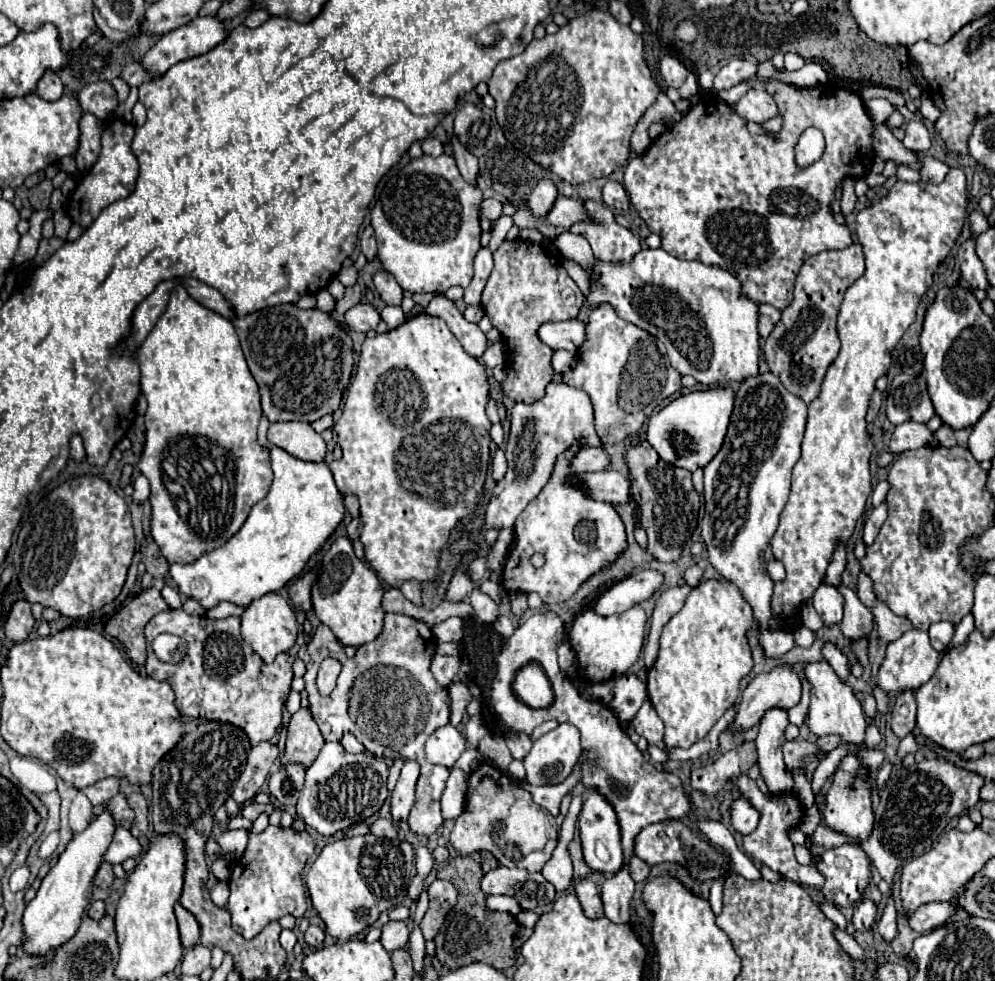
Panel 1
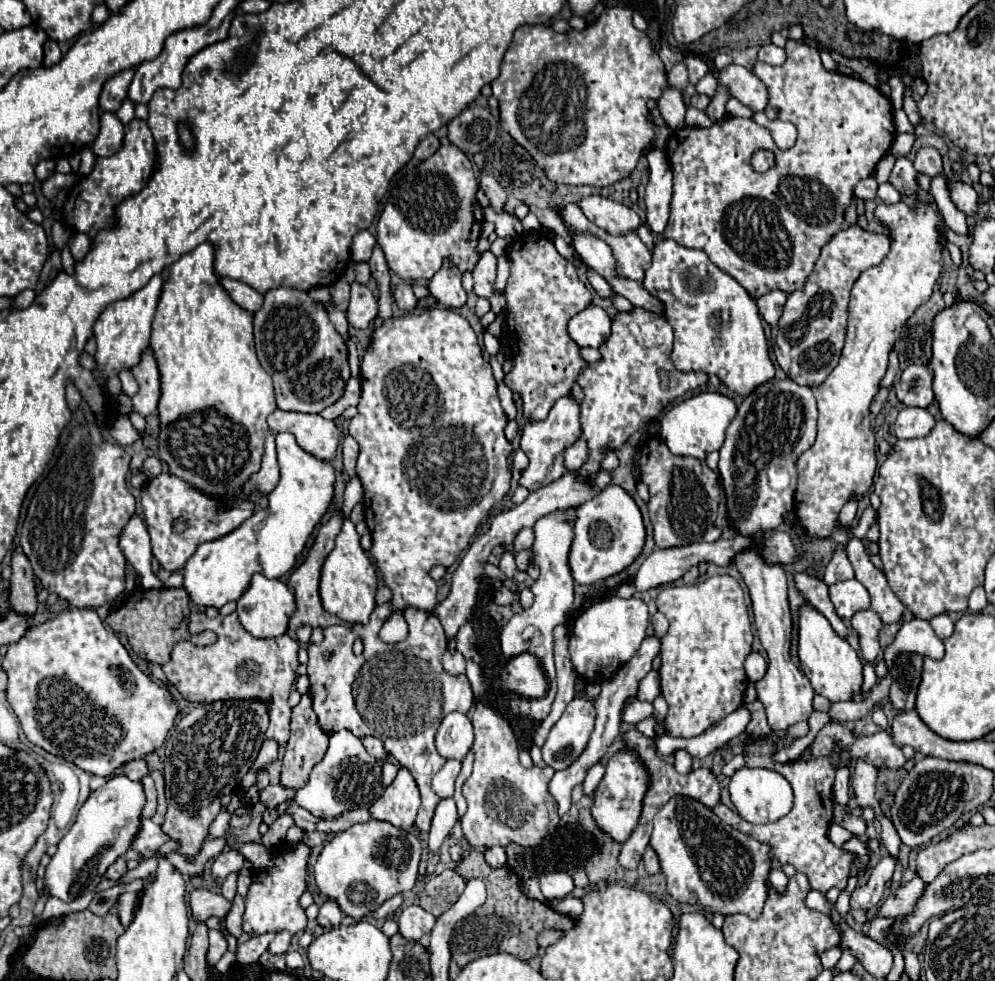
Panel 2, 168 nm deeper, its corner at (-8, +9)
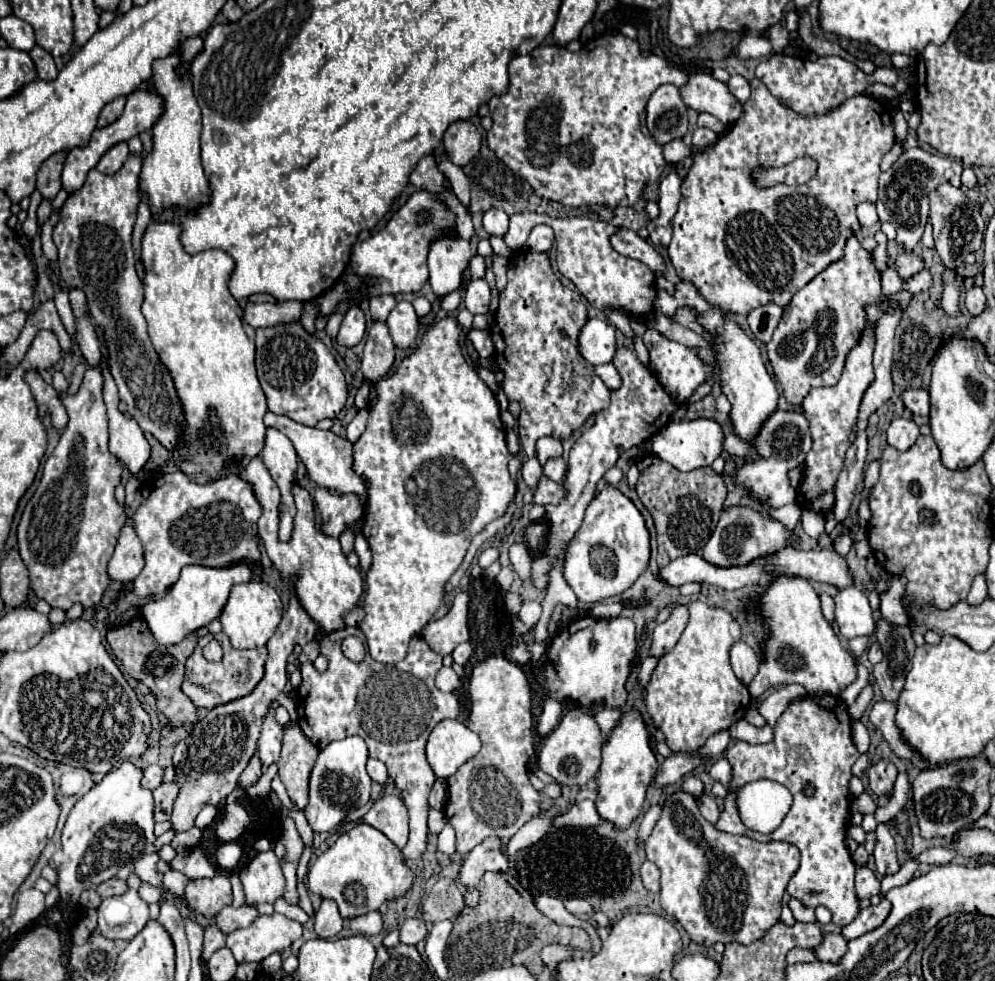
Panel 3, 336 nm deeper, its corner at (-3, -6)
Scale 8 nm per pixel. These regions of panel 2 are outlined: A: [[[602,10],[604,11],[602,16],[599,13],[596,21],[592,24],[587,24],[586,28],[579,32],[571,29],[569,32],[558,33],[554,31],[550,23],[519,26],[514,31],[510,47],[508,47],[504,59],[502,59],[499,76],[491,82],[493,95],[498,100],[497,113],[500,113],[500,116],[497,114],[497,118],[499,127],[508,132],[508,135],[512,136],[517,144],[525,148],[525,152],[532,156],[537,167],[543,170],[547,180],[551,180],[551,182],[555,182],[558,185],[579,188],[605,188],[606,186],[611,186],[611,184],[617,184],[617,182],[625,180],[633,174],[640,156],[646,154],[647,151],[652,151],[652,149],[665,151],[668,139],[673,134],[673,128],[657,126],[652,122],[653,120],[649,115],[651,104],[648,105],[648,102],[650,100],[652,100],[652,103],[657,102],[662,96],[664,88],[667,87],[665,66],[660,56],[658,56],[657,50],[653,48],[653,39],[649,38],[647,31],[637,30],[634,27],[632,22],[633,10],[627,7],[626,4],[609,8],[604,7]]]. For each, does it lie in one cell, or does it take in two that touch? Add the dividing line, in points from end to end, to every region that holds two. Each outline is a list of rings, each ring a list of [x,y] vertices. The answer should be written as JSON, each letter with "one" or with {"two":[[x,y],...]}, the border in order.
{"A":"one"}

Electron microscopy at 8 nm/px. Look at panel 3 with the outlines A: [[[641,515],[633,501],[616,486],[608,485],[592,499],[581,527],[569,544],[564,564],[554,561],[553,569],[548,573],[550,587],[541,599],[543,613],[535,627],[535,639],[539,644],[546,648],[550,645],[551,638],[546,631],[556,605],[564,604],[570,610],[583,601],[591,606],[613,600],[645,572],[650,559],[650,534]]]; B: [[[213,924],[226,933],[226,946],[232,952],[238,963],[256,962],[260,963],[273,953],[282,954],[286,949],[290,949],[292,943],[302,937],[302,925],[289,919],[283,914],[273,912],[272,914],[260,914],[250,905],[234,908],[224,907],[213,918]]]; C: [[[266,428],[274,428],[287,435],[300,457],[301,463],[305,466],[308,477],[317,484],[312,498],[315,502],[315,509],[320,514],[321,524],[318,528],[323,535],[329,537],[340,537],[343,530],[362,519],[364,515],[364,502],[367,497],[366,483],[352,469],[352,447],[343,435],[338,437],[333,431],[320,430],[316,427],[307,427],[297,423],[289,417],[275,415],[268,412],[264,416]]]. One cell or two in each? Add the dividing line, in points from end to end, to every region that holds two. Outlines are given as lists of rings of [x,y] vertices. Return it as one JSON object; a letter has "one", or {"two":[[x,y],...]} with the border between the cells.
{"A":{"two":[[563,564],[563,577],[580,603]]},"B":{"two":[[260,914],[247,926],[241,926],[226,934]]},"C":{"two":[[317,486],[322,486],[340,494],[354,494],[358,502],[363,506]]}}

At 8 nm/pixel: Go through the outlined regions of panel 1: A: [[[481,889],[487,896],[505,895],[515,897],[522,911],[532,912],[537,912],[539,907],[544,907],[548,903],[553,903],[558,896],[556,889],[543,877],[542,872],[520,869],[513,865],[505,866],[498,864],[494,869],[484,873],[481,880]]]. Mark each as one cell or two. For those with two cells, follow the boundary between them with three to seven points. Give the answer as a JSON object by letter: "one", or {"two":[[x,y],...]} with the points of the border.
{"A":"one"}

